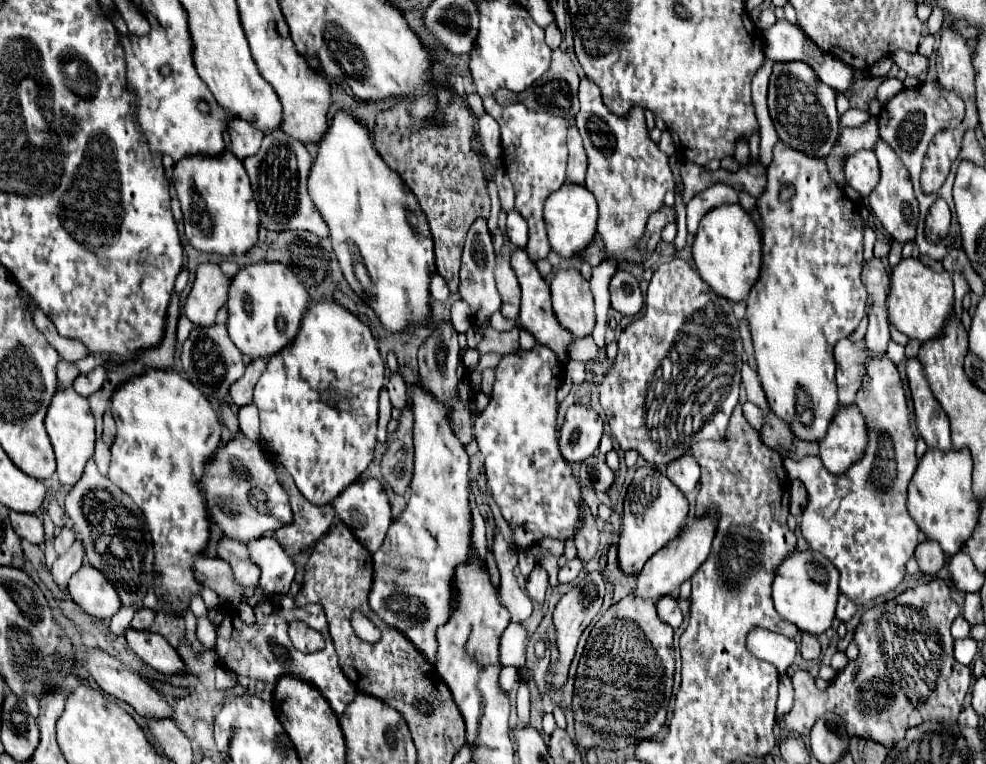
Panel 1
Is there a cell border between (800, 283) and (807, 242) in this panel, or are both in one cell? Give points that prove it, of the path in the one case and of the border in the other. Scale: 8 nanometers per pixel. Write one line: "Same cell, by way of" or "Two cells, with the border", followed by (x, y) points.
Same cell, by way of (802, 273)

